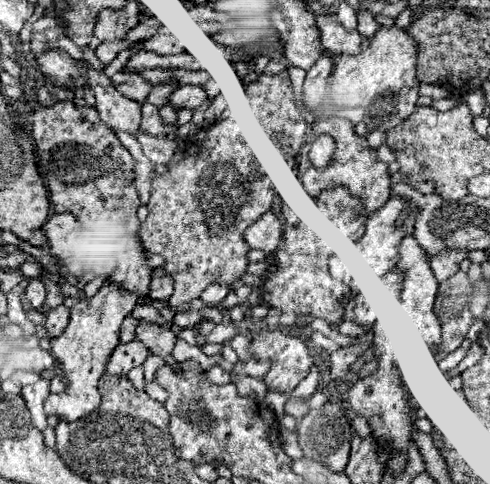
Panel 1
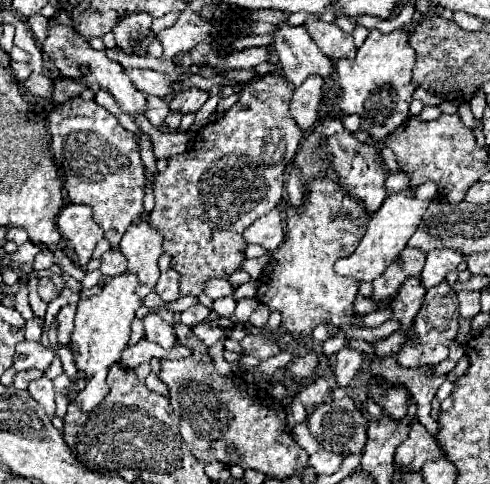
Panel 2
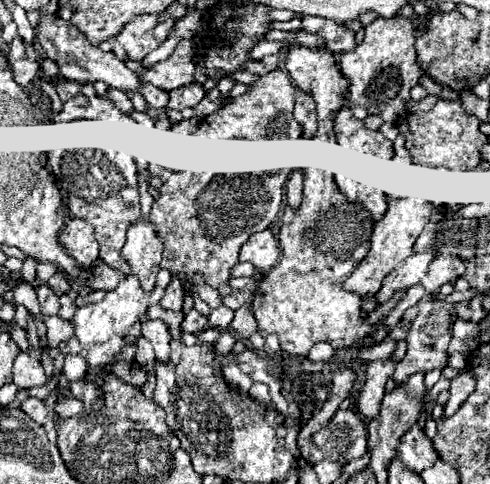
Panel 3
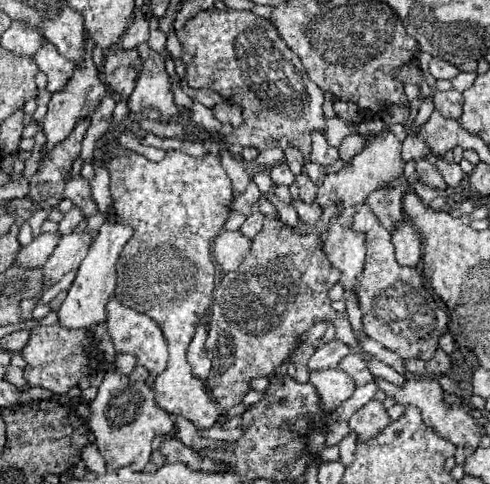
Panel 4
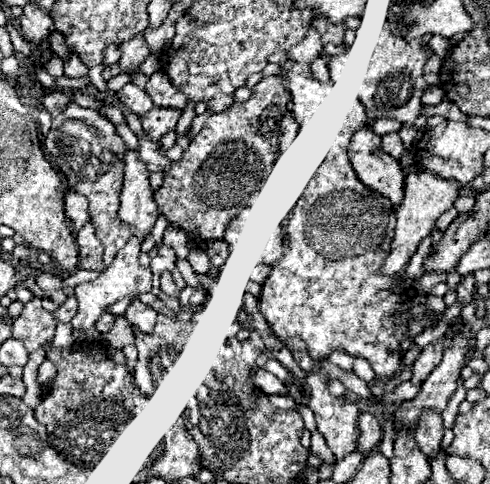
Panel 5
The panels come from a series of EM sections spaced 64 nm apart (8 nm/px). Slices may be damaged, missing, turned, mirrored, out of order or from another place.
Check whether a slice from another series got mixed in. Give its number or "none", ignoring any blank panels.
none

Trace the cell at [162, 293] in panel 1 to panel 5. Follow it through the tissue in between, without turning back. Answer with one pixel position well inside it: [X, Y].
[167, 284]

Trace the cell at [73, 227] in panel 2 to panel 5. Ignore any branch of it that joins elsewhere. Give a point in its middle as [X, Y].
[77, 206]

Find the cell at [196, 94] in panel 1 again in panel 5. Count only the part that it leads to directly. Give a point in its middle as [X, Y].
[158, 121]

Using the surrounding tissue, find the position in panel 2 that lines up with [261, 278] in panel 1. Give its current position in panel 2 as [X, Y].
[264, 275]

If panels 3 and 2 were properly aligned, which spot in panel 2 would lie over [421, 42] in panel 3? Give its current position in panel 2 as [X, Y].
[419, 55]

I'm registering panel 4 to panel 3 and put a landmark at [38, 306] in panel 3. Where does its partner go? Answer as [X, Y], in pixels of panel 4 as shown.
[443, 166]

